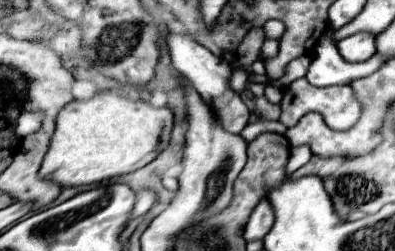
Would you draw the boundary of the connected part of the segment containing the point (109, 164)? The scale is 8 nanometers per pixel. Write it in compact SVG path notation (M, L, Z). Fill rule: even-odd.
M98 91L86 101L74 99L56 117L56 131L40 167L40 177L76 187L136 171L156 157L166 121L174 121L174 109L168 105L152 107L142 99L132 101L114 91Z

